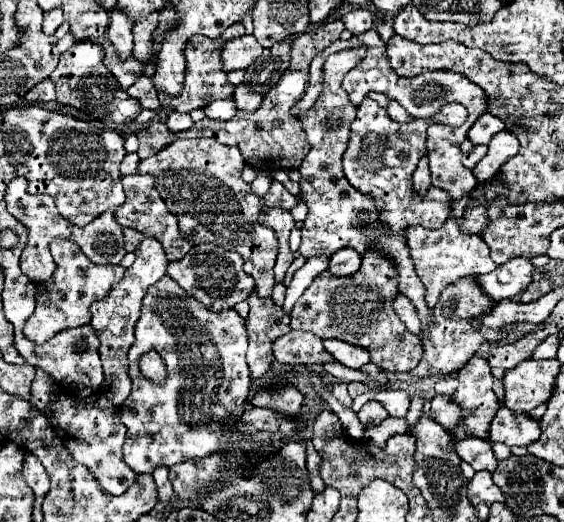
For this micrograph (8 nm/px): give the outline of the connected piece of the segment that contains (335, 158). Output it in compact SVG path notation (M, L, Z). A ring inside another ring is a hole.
M364 47L332 53L324 63L324 89L322 89L316 105L304 117L300 117L302 127L308 135L308 143L312 145L310 155L306 155L306 159L300 165L300 175L302 175L300 177L300 195L308 207L308 217L302 227L302 245L300 247L302 247L304 257L312 257L312 255L332 257L336 251L340 251L344 247L352 247L360 255L370 247L390 255L400 273L400 293L406 295L414 303L414 307L418 309L420 321L422 321L422 329L426 329L430 323L430 317L432 317L432 309L428 309L424 303L424 287L422 287L422 283L414 271L414 263L408 255L404 233L390 235L390 229L376 219L378 209L374 205L374 199L356 191L342 173L342 153L346 151L346 145L348 145L350 123L356 117L356 107L350 105L348 95L342 89L342 79L352 67L358 65L358 61L362 59L364 53L366 53ZM326 121L332 121L338 125L328 129L324 125Z

